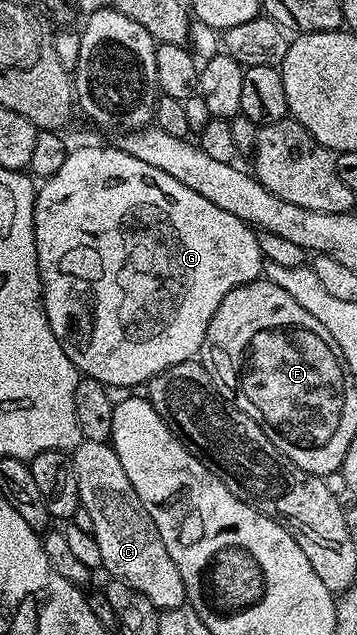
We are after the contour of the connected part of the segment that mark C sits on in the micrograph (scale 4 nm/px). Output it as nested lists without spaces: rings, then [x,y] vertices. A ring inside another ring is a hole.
[[[82,439],[71,455],[81,507],[91,514],[94,523],[93,537],[99,542],[101,568],[109,571],[112,579],[135,586],[159,610],[182,607],[186,603],[183,578],[179,578],[179,569],[171,562],[171,554],[167,554],[167,546],[163,546],[151,514],[139,502],[139,494],[135,494],[135,486],[131,486],[112,443]]]

